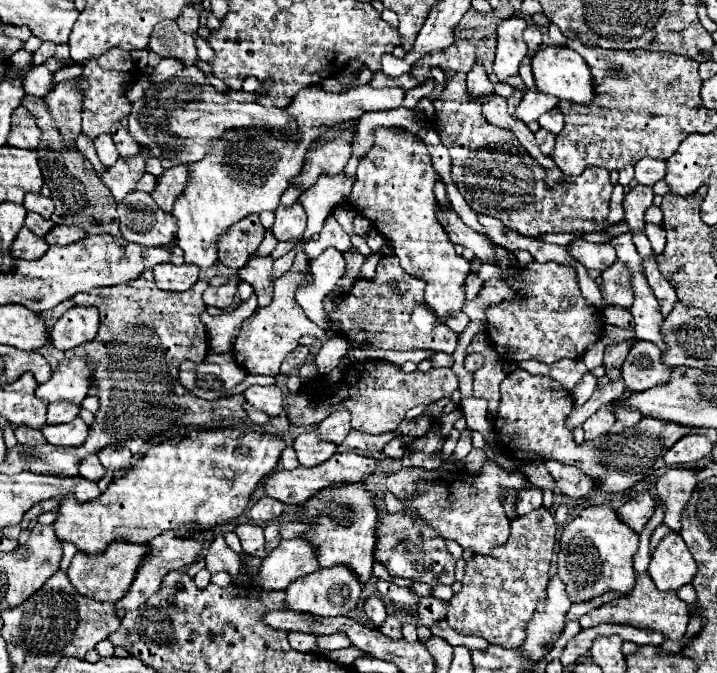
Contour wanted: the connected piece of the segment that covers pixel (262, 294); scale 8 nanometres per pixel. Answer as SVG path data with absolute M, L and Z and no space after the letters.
M252 256L244 268L238 270L240 280L248 282L258 294L260 306L268 306L274 296L274 288L270 282L272 276L272 256Z

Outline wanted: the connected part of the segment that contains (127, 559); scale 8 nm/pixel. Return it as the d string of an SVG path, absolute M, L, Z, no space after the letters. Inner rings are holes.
M114 540L100 556L84 556L84 552L78 552L72 558L72 564L68 568L68 578L72 586L88 598L94 598L98 602L118 602L120 596L124 596L130 590L130 584L134 582L134 576L138 572L138 566L142 564L142 558L150 552L150 542L130 542L130 540Z

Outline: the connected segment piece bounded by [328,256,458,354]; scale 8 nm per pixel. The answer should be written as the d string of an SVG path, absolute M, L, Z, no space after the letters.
M382 256L376 268L376 276L366 280L356 278L352 288L342 294L342 300L334 312L328 314L330 322L338 324L352 344L370 344L384 350L436 350L452 354L458 346L458 334L440 323L434 312L424 304L424 280L408 276L396 256Z

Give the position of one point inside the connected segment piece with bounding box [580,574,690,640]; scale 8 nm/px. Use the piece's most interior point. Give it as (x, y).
(645, 607)

